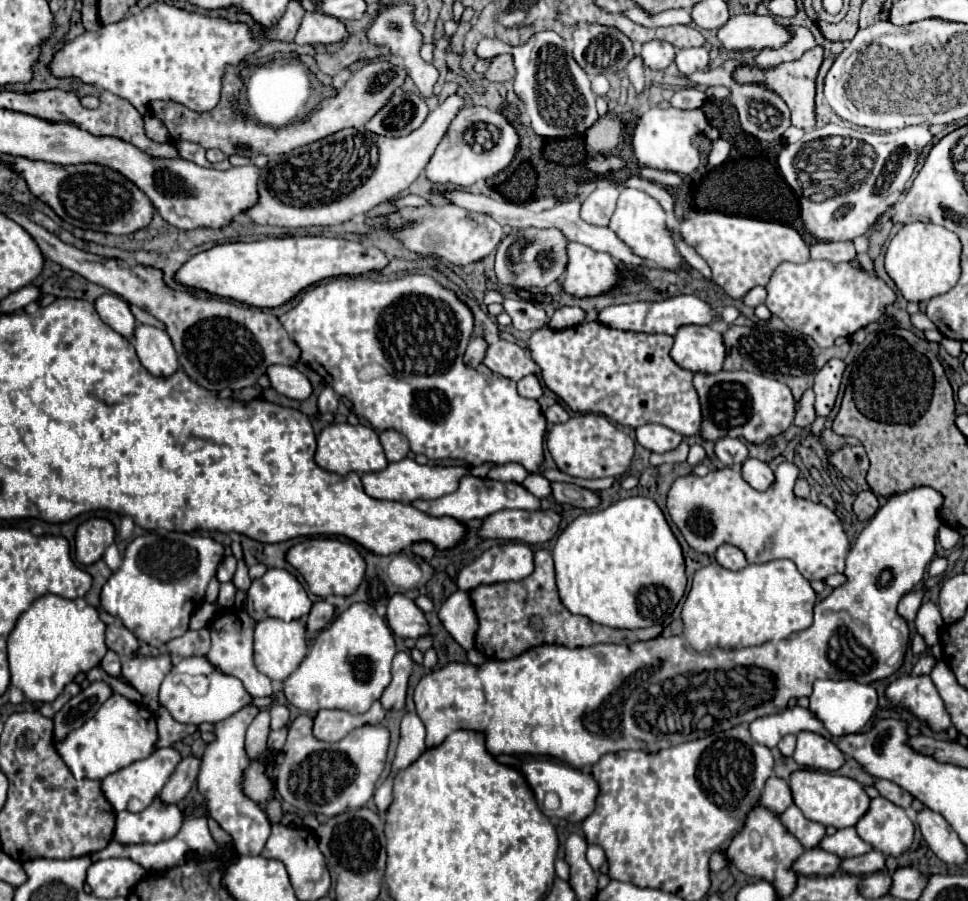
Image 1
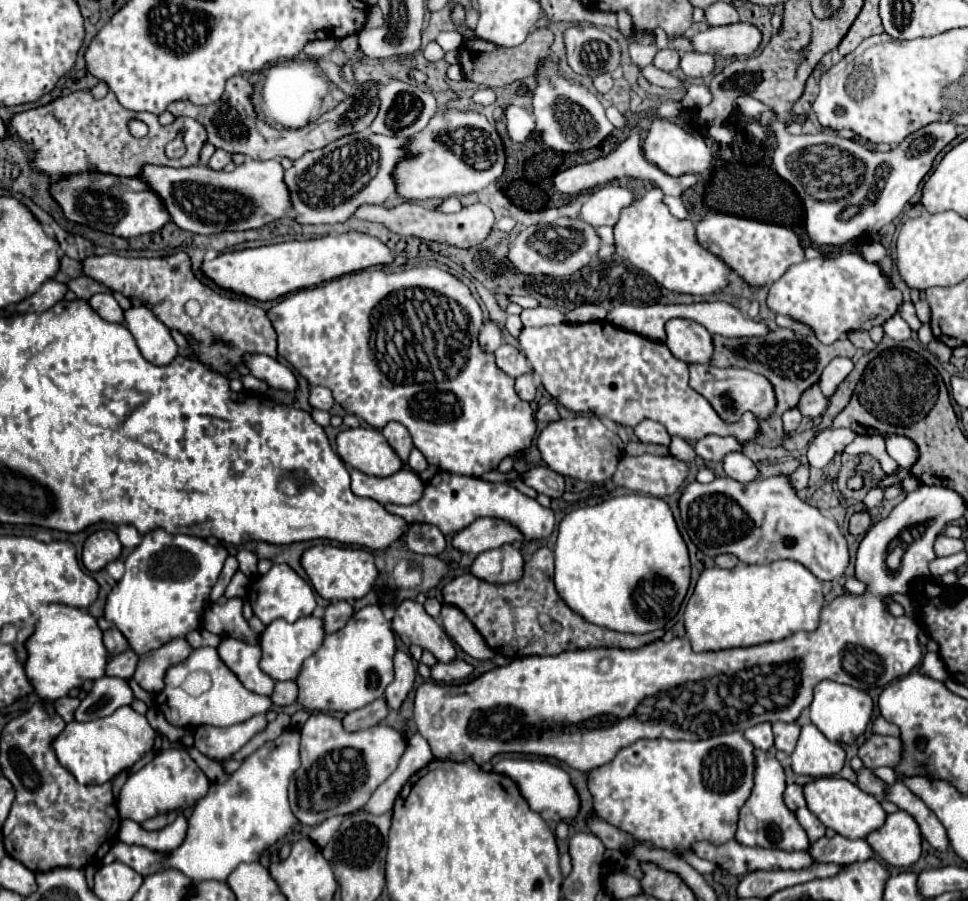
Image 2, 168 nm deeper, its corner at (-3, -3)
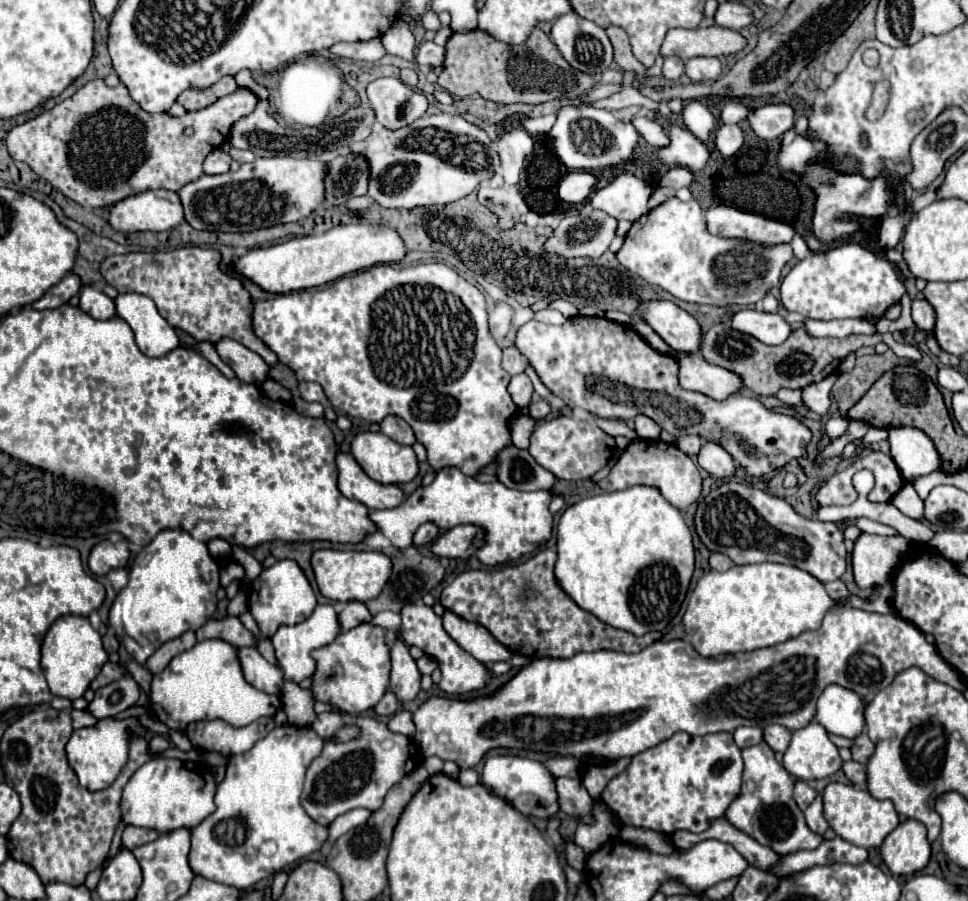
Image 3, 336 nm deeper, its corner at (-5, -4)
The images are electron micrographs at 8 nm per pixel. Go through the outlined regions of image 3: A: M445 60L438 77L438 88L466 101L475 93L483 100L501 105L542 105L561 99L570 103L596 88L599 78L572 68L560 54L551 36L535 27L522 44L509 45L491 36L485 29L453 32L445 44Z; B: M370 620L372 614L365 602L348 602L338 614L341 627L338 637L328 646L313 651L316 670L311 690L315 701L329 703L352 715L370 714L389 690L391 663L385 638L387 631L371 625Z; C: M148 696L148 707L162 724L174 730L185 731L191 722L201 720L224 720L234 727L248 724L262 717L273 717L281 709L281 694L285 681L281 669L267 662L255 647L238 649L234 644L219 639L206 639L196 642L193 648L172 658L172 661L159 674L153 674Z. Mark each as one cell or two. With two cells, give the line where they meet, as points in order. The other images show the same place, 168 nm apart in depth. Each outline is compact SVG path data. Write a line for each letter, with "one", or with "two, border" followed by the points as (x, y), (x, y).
A: one
B: two, border (369, 623), (360, 623), (356, 627), (341, 631)
C: two, border (239, 649), (238, 658), (243, 677), (257, 689), (278, 695)

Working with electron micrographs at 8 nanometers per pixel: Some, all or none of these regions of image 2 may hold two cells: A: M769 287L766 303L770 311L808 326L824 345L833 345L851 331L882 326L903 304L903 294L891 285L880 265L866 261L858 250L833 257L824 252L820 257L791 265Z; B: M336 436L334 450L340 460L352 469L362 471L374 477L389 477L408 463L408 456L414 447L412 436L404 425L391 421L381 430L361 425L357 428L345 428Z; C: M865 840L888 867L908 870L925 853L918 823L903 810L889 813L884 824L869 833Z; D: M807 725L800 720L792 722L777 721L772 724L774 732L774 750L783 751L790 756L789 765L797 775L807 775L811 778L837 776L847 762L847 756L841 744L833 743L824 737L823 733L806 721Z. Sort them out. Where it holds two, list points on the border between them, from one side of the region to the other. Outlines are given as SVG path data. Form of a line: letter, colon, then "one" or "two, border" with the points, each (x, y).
A: one
B: two, border (381, 430), (382, 436), (397, 454), (402, 464)
C: one
D: two, border (802, 723), (795, 748), (790, 753), (790, 756)

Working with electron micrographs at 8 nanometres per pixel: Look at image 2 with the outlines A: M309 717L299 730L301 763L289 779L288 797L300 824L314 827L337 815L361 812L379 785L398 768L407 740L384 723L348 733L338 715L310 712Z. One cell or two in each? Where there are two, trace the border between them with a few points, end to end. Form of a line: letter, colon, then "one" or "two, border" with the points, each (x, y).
A: one

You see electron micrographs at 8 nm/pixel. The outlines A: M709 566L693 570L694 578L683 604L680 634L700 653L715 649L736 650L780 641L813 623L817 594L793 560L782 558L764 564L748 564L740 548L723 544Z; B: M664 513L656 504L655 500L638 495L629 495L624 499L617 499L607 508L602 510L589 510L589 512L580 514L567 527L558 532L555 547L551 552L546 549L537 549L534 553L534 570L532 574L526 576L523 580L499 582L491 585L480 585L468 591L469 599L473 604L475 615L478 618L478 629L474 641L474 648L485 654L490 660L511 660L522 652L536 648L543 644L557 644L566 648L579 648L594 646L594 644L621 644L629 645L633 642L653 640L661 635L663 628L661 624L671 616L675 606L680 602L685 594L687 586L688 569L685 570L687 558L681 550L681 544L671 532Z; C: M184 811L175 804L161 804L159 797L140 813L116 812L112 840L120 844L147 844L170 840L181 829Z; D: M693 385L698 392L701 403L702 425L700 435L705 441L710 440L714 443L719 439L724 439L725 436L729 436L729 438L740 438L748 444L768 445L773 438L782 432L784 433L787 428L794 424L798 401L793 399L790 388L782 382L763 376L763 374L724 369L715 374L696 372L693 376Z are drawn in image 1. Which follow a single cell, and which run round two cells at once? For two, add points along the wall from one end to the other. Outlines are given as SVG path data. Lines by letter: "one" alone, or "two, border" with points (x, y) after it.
A: two, border (713, 561), (734, 570), (741, 569), (748, 564)
B: two, border (550, 552), (558, 598), (572, 613), (618, 628), (660, 625)
C: one
D: one

